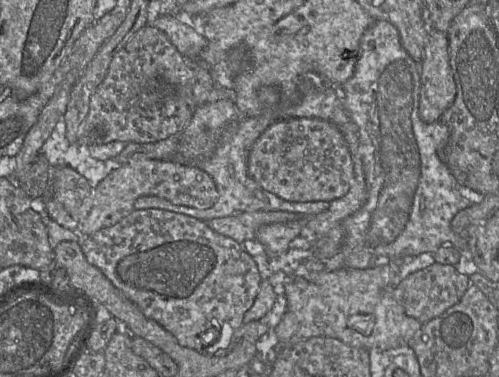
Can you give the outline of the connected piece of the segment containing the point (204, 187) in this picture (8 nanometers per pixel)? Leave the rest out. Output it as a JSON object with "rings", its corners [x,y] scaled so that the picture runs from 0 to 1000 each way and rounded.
{"rings":[[[317,422],[263,427],[242,435],[222,456],[168,531],[150,613],[178,626],[200,607],[230,597],[271,554],[269,538],[283,520],[315,520],[351,544],[409,557],[433,538],[437,507],[427,472],[393,438]]]}

